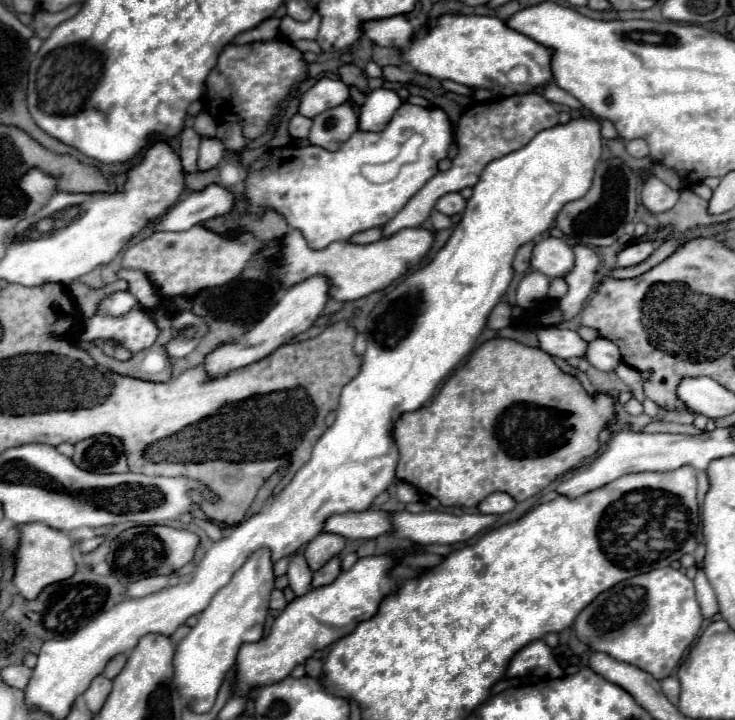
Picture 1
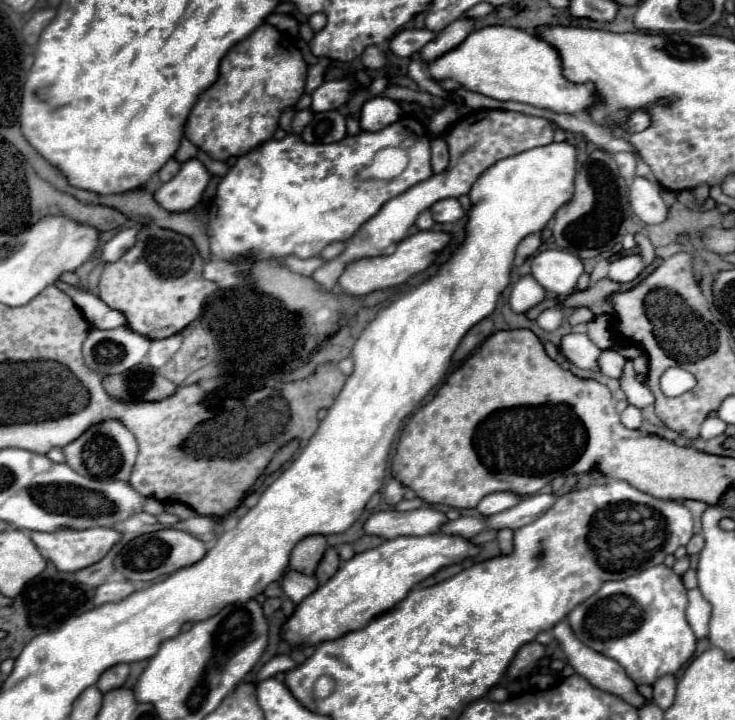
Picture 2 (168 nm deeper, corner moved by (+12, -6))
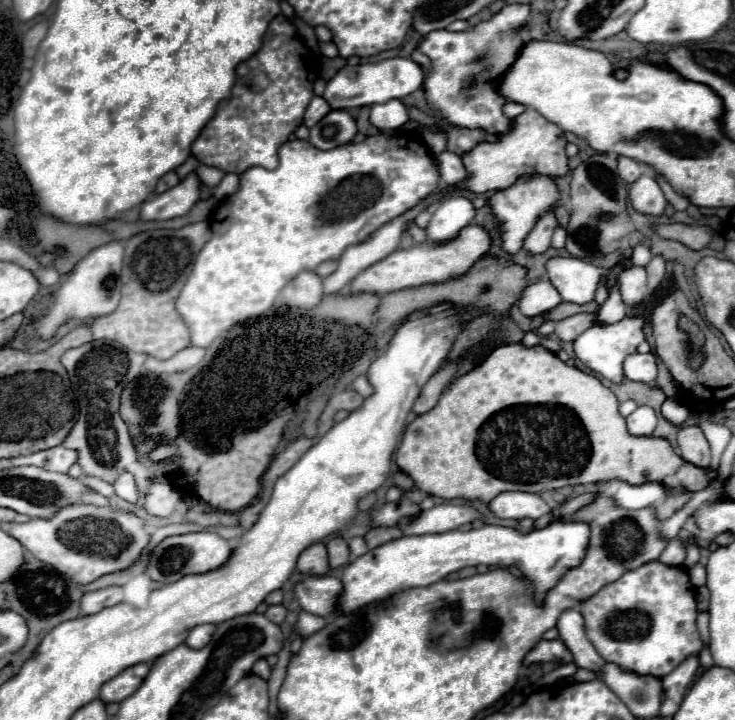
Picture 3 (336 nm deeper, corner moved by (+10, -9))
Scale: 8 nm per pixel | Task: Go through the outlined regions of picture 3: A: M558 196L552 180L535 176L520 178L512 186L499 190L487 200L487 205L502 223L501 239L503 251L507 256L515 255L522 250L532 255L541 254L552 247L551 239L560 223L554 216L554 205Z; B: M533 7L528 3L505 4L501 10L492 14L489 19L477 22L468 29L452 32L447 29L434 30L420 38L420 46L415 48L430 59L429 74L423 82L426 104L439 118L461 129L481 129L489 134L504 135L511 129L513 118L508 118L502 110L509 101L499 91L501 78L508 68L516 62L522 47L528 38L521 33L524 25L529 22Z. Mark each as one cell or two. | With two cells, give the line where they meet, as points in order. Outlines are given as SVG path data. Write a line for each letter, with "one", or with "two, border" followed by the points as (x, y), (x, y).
A: two, border (553, 208), (549, 208), (535, 222), (523, 239), (523, 249)
B: one

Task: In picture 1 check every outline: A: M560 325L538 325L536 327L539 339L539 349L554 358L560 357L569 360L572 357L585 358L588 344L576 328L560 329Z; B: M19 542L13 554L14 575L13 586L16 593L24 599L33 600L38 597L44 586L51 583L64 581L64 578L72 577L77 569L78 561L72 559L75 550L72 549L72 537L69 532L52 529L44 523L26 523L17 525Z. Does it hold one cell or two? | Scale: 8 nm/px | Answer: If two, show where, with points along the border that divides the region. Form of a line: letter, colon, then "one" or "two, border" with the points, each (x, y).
A: one
B: one

